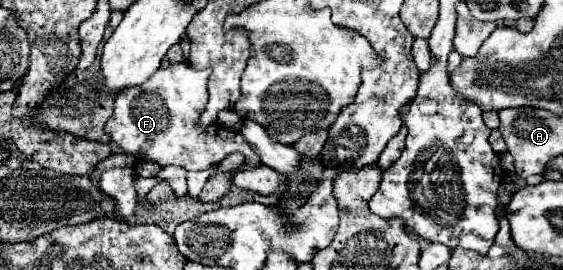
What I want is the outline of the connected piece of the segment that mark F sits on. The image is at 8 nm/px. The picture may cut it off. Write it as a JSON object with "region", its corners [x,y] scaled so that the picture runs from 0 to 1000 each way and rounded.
{"region":[[[302,237],[298,252],[281,252],[281,267],[274,267],[256,311],[220,326],[206,356],[202,430],[188,459],[188,496],[220,563],[256,563],[259,600],[277,600],[284,615],[362,630],[412,563],[433,570],[444,622],[458,615],[462,585],[448,563],[448,541],[433,519],[433,504],[426,504],[426,489],[416,496],[387,459],[348,459],[369,385],[369,281],[369,259],[348,259],[334,237]]]}

